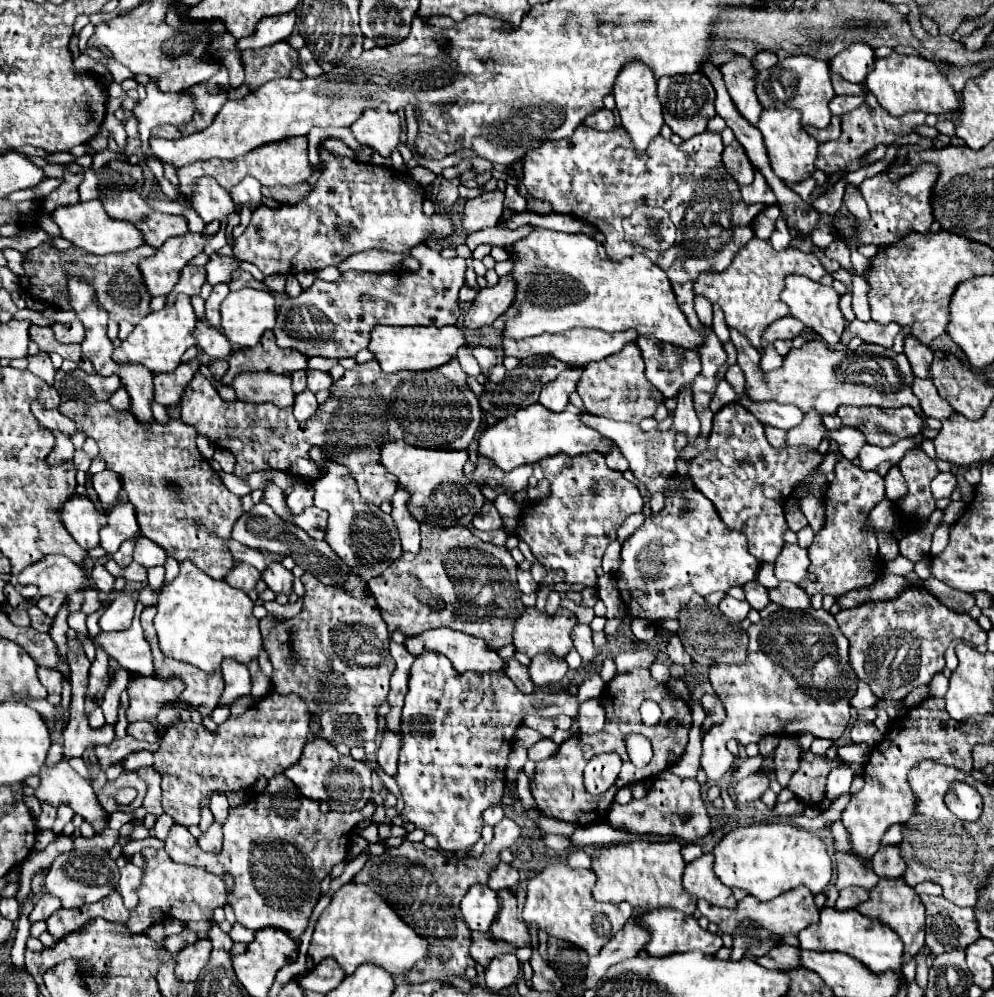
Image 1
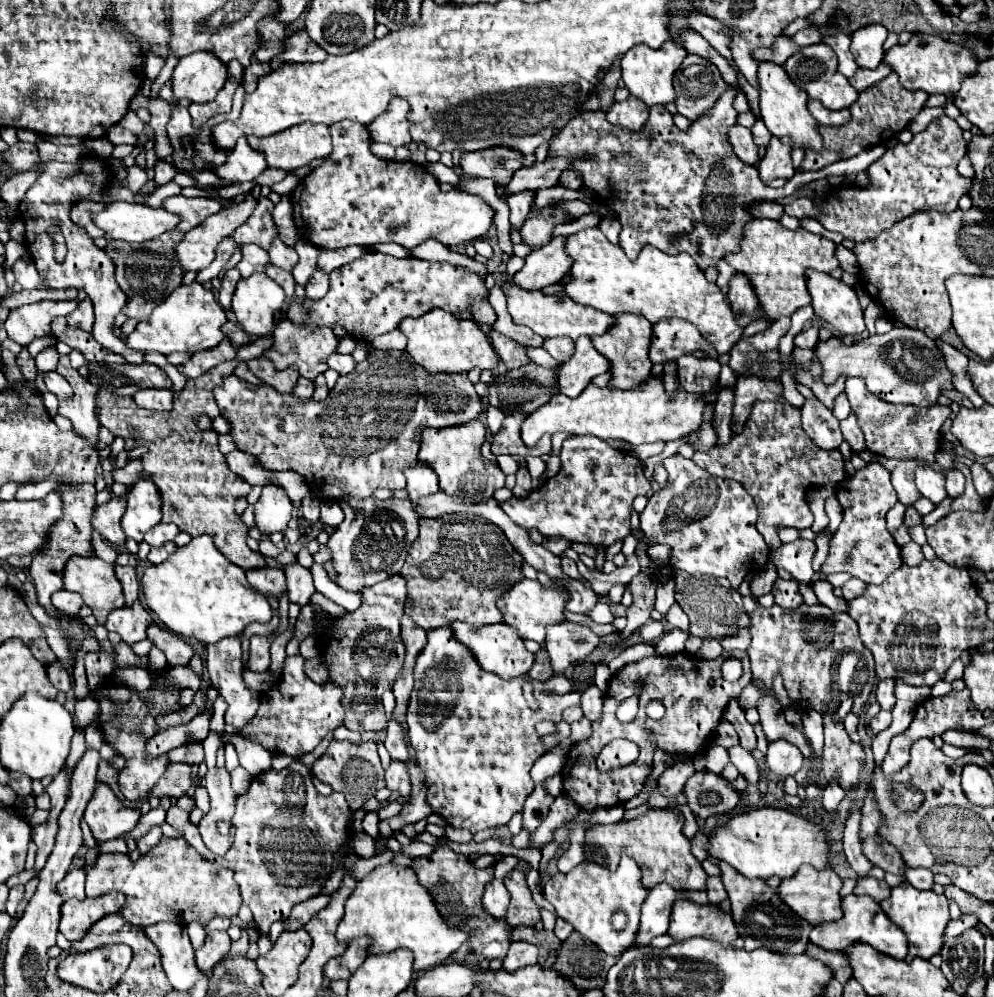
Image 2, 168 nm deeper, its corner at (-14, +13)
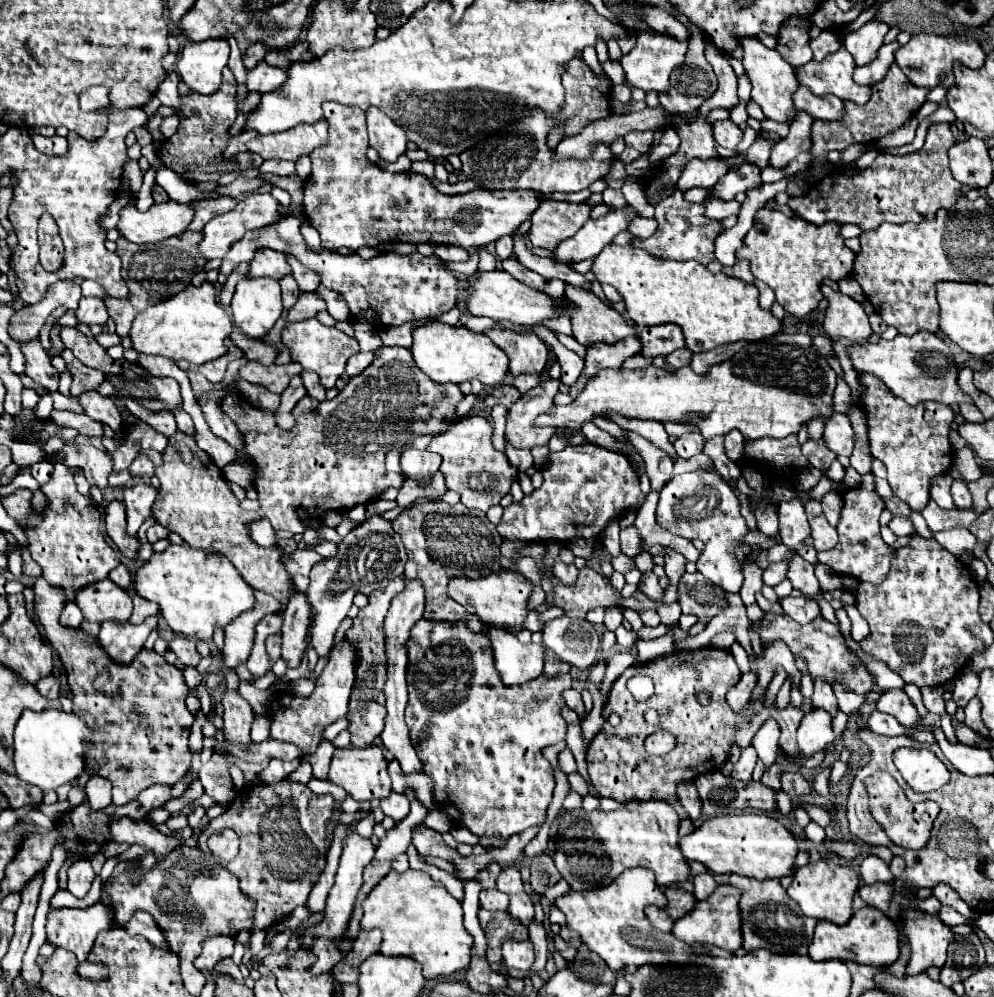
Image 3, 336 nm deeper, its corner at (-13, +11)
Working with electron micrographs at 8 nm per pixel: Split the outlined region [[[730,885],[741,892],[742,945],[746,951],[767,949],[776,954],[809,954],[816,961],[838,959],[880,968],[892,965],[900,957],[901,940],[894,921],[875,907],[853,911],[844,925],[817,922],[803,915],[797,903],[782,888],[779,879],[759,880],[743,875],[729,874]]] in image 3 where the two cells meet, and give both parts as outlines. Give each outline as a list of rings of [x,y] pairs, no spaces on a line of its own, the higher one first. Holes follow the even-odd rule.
[[[729,874],[730,885],[741,892],[739,910],[741,910],[742,945],[746,951],[767,949],[776,954],[809,954],[809,945],[812,942],[817,920],[803,915],[797,903],[788,895],[787,889],[782,888],[779,879],[759,880],[743,875]]]
[[[862,907],[853,911],[849,921],[844,925],[836,925],[829,922],[817,922],[810,943],[809,957],[816,961],[828,961],[838,959],[861,963],[867,966],[880,968],[892,965],[900,957],[901,940],[894,921],[889,915],[884,914],[875,907]]]

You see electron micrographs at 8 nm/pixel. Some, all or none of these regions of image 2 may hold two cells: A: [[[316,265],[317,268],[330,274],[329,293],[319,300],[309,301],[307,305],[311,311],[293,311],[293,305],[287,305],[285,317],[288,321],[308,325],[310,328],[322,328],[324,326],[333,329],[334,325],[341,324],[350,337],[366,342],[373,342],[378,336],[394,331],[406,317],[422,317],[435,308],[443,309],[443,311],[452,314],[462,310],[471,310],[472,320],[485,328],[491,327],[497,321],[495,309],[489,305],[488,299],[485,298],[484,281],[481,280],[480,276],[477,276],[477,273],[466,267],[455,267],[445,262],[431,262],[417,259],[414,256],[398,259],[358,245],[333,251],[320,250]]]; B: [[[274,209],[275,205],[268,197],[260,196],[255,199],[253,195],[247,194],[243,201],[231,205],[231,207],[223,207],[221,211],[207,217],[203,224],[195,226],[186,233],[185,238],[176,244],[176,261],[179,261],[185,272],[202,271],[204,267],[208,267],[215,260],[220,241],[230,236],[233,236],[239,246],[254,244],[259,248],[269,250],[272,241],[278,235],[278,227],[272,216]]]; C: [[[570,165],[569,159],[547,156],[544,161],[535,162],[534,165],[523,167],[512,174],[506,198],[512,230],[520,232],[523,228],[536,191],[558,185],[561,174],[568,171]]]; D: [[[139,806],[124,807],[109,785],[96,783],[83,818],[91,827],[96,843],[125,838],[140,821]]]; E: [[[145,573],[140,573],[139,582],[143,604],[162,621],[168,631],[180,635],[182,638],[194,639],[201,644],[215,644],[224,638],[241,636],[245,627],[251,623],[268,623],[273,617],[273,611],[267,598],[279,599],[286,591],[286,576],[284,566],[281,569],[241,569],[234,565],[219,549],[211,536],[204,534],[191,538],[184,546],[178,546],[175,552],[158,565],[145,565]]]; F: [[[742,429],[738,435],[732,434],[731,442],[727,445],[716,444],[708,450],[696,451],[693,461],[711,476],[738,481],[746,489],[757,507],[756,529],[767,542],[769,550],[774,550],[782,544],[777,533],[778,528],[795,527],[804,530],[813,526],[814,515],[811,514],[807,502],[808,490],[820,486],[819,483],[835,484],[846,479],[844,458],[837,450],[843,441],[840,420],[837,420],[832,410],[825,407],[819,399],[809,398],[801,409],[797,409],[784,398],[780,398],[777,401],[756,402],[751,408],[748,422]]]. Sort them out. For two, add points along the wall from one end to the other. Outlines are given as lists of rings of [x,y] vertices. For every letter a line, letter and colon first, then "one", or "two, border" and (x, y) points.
A: two, border (371, 250), (347, 263), (339, 265), (330, 274)
B: two, border (258, 199), (251, 214), (232, 235)
C: two, border (534, 193), (531, 189), (525, 189), (508, 195)
D: one
E: two, border (246, 570), (245, 577), (248, 584), (266, 598)
F: two, border (800, 409), (802, 430), (820, 448), (827, 450), (836, 449)

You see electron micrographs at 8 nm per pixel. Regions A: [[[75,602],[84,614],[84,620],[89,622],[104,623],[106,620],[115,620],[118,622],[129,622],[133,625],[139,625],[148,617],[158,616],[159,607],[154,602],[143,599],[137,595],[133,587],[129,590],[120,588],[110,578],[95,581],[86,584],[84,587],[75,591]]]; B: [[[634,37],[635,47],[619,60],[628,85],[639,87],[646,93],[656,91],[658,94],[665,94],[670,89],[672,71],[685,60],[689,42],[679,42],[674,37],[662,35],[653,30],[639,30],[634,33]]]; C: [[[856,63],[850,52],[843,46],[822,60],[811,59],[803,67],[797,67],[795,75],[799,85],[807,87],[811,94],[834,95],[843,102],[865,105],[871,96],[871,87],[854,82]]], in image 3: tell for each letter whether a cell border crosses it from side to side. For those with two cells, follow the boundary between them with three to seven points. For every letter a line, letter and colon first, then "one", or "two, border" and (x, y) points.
A: two, border (127, 590), (126, 592), (132, 601), (129, 621)
B: one
C: one

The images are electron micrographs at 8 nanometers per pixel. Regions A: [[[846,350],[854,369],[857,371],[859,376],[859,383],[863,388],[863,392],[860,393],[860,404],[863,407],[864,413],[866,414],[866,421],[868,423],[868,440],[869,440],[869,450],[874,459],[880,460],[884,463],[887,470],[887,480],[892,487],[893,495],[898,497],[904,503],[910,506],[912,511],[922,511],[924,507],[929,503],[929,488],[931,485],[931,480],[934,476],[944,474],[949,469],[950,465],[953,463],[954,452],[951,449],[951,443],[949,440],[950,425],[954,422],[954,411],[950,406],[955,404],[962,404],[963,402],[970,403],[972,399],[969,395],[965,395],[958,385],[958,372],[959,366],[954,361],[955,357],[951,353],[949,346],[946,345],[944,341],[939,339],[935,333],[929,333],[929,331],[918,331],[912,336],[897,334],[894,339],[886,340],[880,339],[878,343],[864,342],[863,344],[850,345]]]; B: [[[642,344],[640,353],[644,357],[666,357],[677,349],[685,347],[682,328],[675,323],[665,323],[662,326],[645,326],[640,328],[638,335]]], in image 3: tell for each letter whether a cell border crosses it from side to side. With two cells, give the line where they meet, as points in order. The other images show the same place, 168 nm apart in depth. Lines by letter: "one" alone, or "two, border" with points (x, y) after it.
A: two, border (860, 375), (872, 374), (892, 394), (911, 405), (937, 401), (949, 406)
B: one

